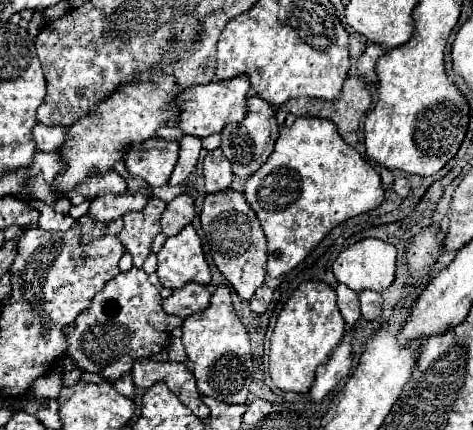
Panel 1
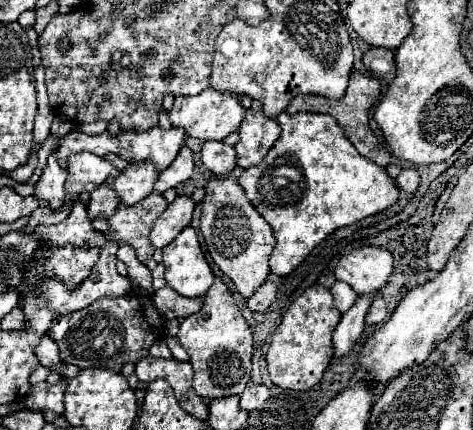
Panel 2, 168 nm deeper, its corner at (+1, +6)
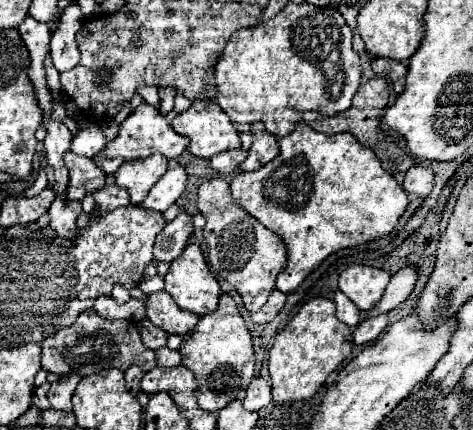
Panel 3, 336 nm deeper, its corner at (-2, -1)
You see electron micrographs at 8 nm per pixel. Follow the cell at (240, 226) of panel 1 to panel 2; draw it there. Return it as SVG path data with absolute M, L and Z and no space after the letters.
M229 177L211 179L205 185L205 199L201 211L201 233L217 267L235 283L237 291L247 299L269 275L269 255L275 237L265 219L257 213L253 203L245 197L243 187Z

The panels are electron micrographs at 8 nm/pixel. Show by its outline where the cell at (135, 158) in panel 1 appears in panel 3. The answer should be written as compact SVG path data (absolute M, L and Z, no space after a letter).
M142 102L120 126L120 134L116 140L106 144L106 150L100 152L104 158L122 156L124 160L144 160L152 154L164 154L168 160L176 160L184 150L188 148L188 138L176 134L172 126L166 122L166 118L158 112L156 106Z

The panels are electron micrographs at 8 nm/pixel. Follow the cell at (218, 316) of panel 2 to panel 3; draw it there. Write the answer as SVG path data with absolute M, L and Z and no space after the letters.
M228 294L220 296L218 310L198 320L196 328L184 336L180 346L182 364L190 368L198 382L198 404L202 410L218 412L234 400L242 400L250 380L254 378L254 348L252 336L246 328L234 300Z

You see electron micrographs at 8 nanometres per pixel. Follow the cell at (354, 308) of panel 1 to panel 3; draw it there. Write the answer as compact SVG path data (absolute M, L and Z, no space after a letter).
M336 292L334 304L336 304L336 316L340 322L344 322L348 326L356 326L362 320L362 312L342 292Z

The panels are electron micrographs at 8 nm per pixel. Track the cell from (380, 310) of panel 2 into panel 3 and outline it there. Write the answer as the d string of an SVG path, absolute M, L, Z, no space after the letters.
M380 314L380 316L374 316L374 318L364 318L356 328L354 328L354 342L360 346L360 344L370 344L374 342L388 326L388 320L386 320L386 314Z

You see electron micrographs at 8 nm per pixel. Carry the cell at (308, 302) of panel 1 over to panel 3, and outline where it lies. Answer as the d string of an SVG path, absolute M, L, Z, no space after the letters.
M314 298L306 302L300 312L276 336L270 354L268 370L272 382L272 398L276 402L308 400L312 398L326 378L346 360L352 352L352 328L342 324L334 314L334 304L328 298Z

